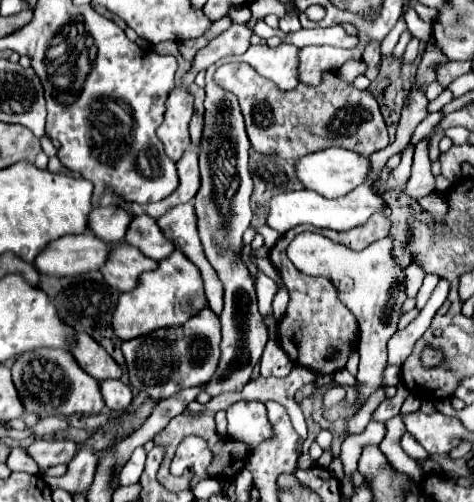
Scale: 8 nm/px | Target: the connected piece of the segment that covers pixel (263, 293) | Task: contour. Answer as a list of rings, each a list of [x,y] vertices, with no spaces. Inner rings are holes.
[[[259,271],[255,286],[260,314],[262,316],[272,314],[272,300],[277,290],[275,282],[262,271]]]

